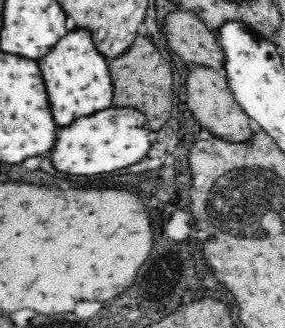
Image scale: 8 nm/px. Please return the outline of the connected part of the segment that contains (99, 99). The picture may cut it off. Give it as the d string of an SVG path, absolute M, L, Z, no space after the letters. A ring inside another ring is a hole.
M87 29L69 31L49 55L39 59L41 73L45 75L45 85L51 101L51 109L57 125L69 125L77 117L93 115L113 103L113 81L109 65L105 63L105 55L101 55L93 43L93 35Z

